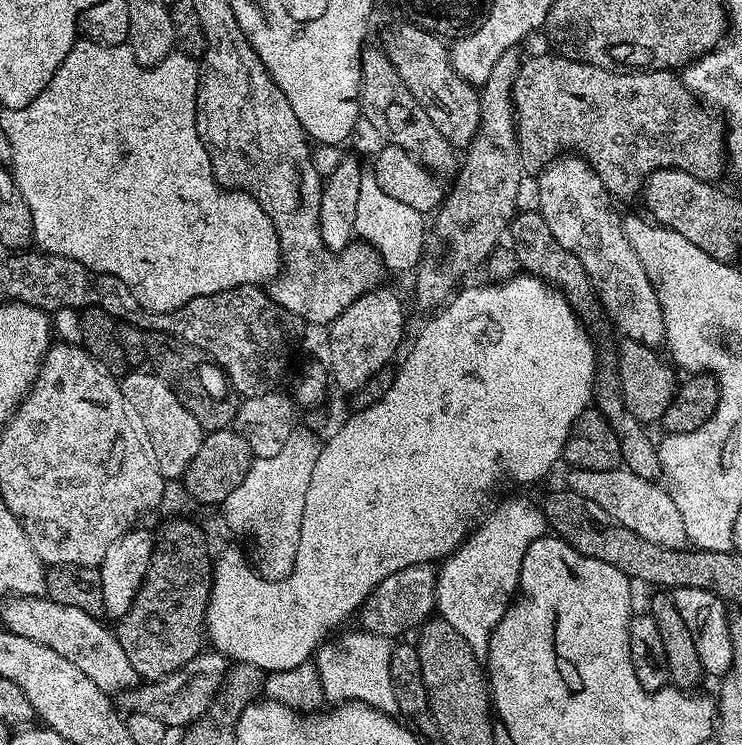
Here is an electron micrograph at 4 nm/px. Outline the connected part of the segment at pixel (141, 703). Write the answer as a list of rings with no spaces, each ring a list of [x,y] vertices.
[[[202,650],[186,666],[161,680],[141,683],[127,693],[129,713],[150,714],[168,728],[185,729],[193,724],[214,702],[218,690],[224,684],[230,661],[215,650]]]

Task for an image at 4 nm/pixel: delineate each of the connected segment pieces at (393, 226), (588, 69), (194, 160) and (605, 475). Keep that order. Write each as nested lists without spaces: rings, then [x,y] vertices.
[[[364,174],[361,178],[361,196],[358,198],[355,235],[365,244],[372,245],[383,260],[385,267],[396,272],[411,273],[426,251],[425,217],[406,202],[390,198],[382,186],[378,186],[375,175]]]
[[[532,56],[528,61],[521,63],[516,70],[516,81],[512,87],[512,106],[516,113],[516,139],[520,142],[521,165],[528,164],[533,170],[539,169],[548,163],[549,159],[567,150],[577,156],[583,156],[588,161],[598,178],[604,183],[609,197],[632,196],[641,191],[644,182],[651,172],[659,168],[677,168],[686,174],[694,174],[700,180],[709,182],[719,181],[719,176],[726,172],[726,148],[722,143],[722,132],[712,125],[713,113],[695,96],[688,91],[681,77],[672,70],[616,70],[611,72],[608,68],[599,68],[596,64],[583,64],[580,60],[567,60],[564,56]]]
[[[80,38],[72,45],[70,54],[42,94],[34,97],[27,108],[4,108],[2,112],[3,139],[10,149],[10,167],[18,190],[22,198],[26,198],[26,206],[30,206],[35,247],[41,252],[62,258],[74,258],[94,274],[110,274],[122,278],[130,294],[134,294],[137,302],[151,312],[173,312],[199,296],[218,294],[222,290],[240,288],[243,284],[264,286],[275,280],[282,271],[280,239],[274,230],[274,222],[270,222],[266,210],[258,206],[250,193],[225,190],[216,183],[204,144],[196,137],[196,95],[200,85],[200,70],[201,65],[195,59],[175,50],[152,68],[143,68],[127,44],[98,46]]]
[[[623,466],[609,472],[577,468],[569,473],[567,487],[579,494],[581,500],[606,510],[611,520],[626,530],[634,530],[634,534],[667,548],[680,550],[688,544],[686,526],[682,526],[682,514],[678,506],[674,506],[671,491],[664,489],[663,492],[655,479],[638,478],[638,474]]]

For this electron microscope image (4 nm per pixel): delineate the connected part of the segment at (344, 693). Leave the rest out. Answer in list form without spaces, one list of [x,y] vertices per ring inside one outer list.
[[[365,630],[357,631],[339,633],[317,649],[314,663],[320,678],[321,693],[327,701],[330,699],[334,704],[351,702],[368,704],[380,712],[397,715],[400,704],[397,701],[393,679],[390,678],[393,645],[382,635]]]

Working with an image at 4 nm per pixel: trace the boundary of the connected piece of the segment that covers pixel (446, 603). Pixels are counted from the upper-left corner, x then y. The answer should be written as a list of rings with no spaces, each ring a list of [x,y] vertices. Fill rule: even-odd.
[[[516,496],[513,500],[504,500],[495,505],[484,517],[482,523],[471,533],[471,543],[476,544],[508,544],[504,552],[464,552],[457,550],[443,561],[436,578],[436,605],[439,619],[450,622],[466,642],[470,642],[470,650],[481,658],[487,657],[488,643],[492,632],[502,622],[508,605],[512,603],[520,586],[520,571],[522,570],[522,558],[526,554],[529,544],[533,544],[539,536],[545,535],[546,521],[543,511],[536,508],[524,496]]]

